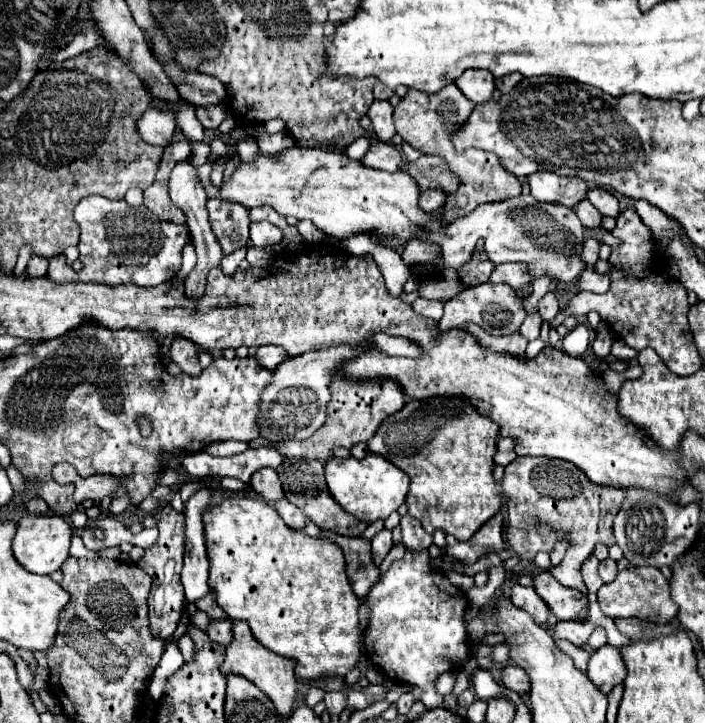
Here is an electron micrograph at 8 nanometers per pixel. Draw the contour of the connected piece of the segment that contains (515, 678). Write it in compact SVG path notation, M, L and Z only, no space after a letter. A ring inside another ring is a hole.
M507 665L503 667L501 675L499 675L499 683L511 691L517 691L517 693L525 693L529 689L529 677L527 673L517 667L517 665Z

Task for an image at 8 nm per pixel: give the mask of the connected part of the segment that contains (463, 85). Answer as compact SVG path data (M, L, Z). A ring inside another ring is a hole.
M483 69L479 71L465 71L455 85L461 89L461 93L475 105L483 105L491 99L493 91L495 91L495 77L491 73L485 73Z

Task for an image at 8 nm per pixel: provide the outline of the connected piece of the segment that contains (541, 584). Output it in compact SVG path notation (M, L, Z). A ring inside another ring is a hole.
M549 571L535 575L535 591L561 621L581 621L579 613L589 607L587 597L581 591L563 587Z

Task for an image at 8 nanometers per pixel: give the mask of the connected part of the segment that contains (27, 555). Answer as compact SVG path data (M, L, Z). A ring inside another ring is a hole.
M25 515L17 523L17 533L13 539L15 559L31 573L51 575L61 569L63 561L69 557L71 545L71 525L61 515Z

